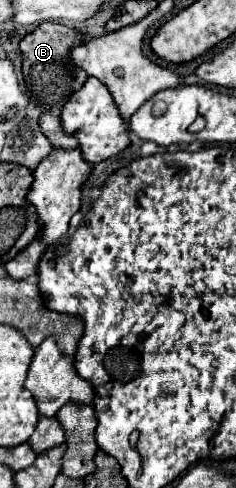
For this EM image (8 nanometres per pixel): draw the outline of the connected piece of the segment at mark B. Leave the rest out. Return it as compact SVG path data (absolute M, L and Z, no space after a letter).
M42 23L36 31L32 31L20 41L22 75L24 75L26 89L36 105L58 111L64 107L66 99L84 85L84 81L88 79L86 71L74 67L68 57L70 49L74 45L80 45L82 41L84 39L76 29L68 29L66 25L58 25L58 23Z

